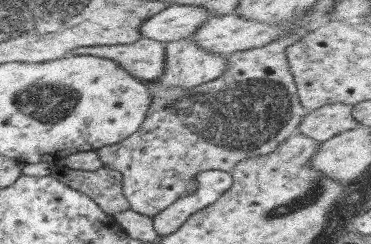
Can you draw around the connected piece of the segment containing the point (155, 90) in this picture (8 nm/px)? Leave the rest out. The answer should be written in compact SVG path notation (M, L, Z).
M300 28L288 31L280 40L230 53L225 58L225 69L220 76L194 88L148 84L151 103L138 130L121 141L96 150L104 167L117 170L122 175L121 191L129 202L129 208L138 214L152 217L185 196L194 187L192 178L199 172L221 170L230 173L241 160L270 154L283 139L294 134L306 110L299 104L284 49L310 30Z

